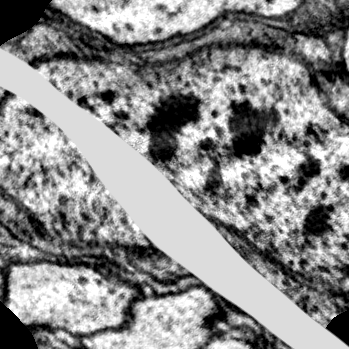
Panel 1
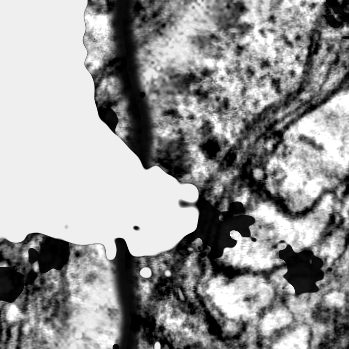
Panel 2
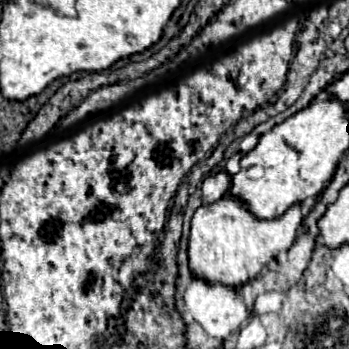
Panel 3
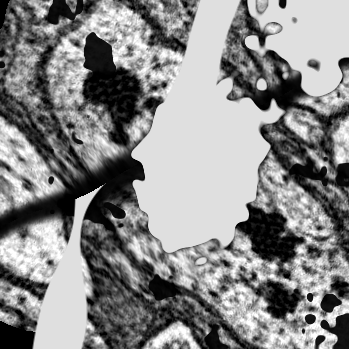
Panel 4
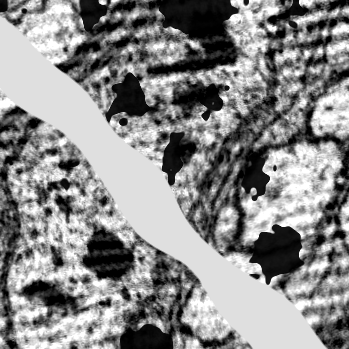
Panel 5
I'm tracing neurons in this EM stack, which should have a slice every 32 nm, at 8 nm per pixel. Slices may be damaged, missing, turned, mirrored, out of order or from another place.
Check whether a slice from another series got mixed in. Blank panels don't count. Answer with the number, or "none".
none

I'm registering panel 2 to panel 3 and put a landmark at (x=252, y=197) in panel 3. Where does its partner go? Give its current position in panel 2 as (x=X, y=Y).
(x=281, y=201)

